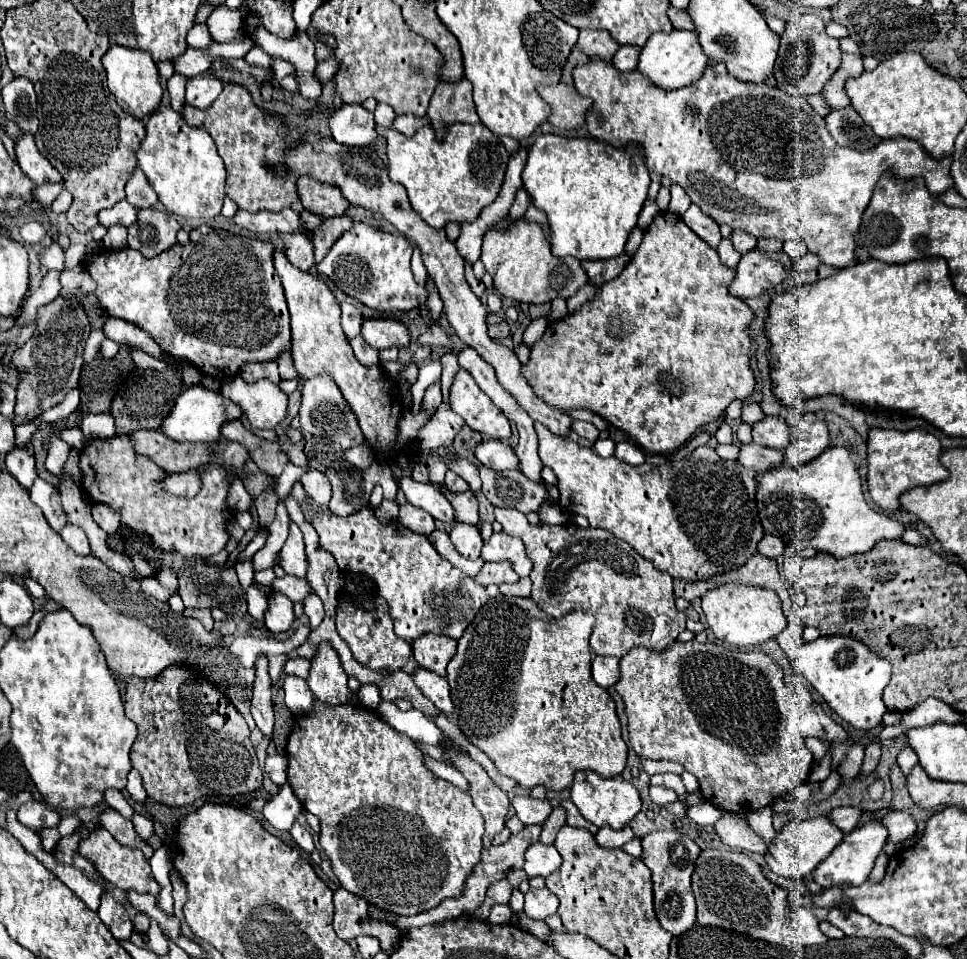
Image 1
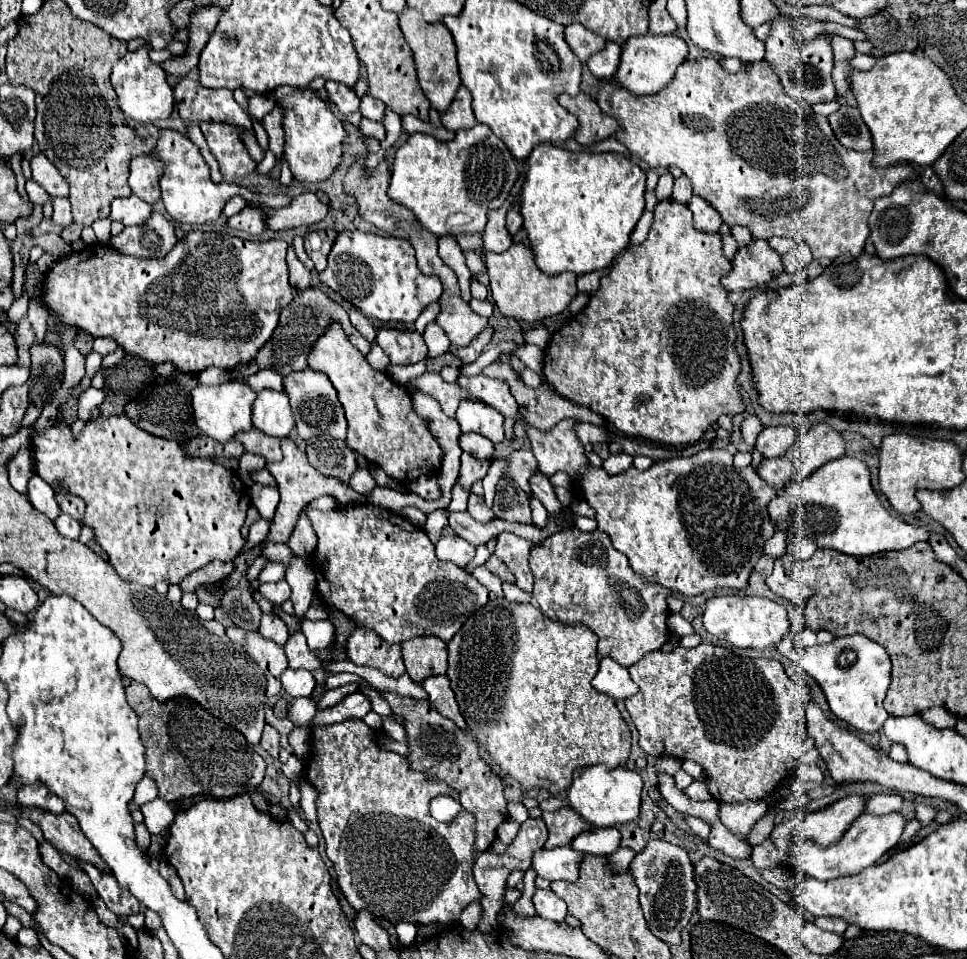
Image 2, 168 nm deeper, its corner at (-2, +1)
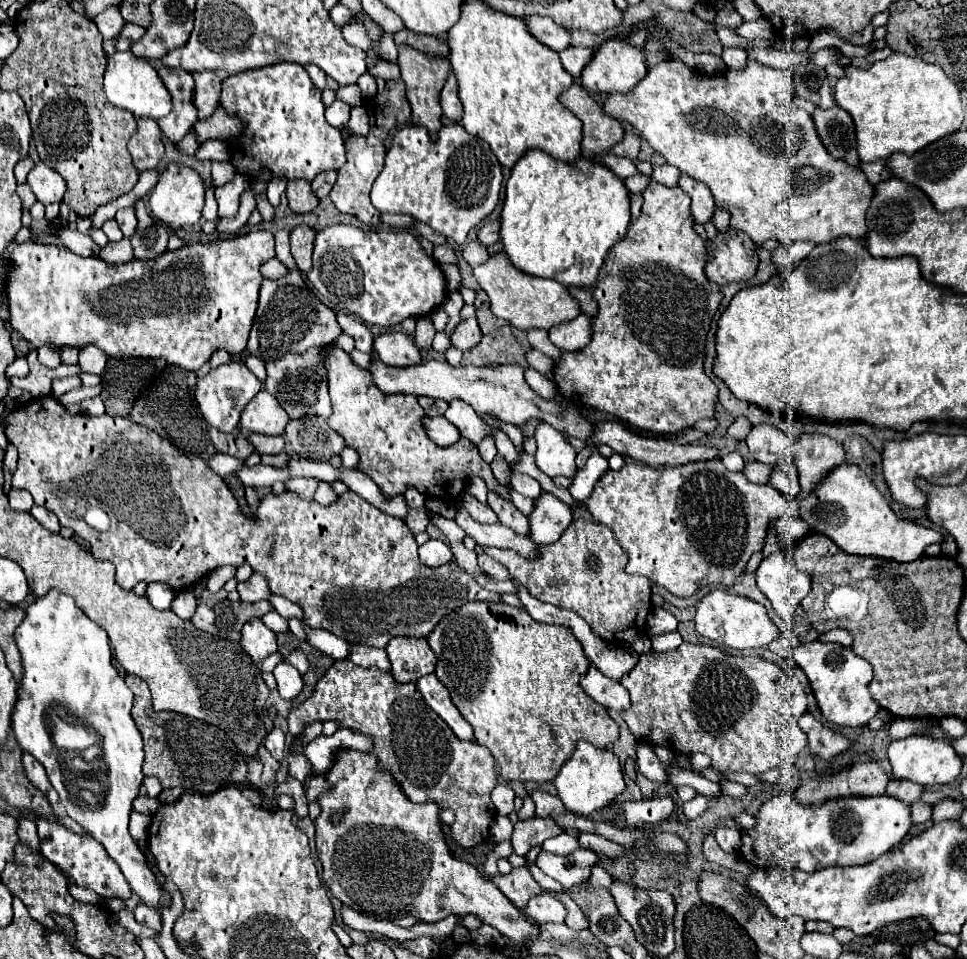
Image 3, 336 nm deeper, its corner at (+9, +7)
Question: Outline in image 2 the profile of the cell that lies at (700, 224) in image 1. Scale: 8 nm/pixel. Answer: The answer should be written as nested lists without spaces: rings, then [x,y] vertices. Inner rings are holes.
[[[698,195],[692,197],[692,201],[688,203],[688,207],[694,213],[694,225],[696,225],[696,229],[700,229],[704,233],[718,233],[718,227],[722,225],[722,217],[720,217],[720,213],[714,207],[710,207]]]

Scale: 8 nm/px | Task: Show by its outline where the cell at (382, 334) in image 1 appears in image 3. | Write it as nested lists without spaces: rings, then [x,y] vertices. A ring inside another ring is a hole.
[[[387,333],[375,337],[377,357],[391,367],[411,367],[421,363],[421,353],[413,339],[405,333]]]

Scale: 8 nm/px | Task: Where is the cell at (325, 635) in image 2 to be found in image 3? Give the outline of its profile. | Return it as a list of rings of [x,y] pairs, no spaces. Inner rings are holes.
[[[305,627],[307,635],[309,635],[309,645],[313,645],[315,649],[319,649],[321,653],[329,655],[331,659],[347,659],[351,649],[347,641],[341,641],[339,637],[323,631],[323,629],[311,629]]]

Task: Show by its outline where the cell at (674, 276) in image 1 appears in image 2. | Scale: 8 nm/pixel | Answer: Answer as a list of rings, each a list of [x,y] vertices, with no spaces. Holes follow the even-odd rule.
[[[674,199],[660,201],[654,209],[654,223],[646,241],[624,249],[614,259],[612,271],[600,279],[600,287],[590,295],[586,309],[570,323],[580,327],[580,337],[572,331],[568,335],[570,327],[552,335],[544,357],[548,385],[558,395],[600,413],[628,437],[672,447],[696,443],[722,413],[738,415],[744,411],[744,399],[736,385],[740,355],[734,347],[734,307],[720,283],[720,277],[730,267],[732,263],[722,255],[718,233],[696,231],[688,205]],[[682,311],[690,313],[686,315],[690,317],[688,323],[680,319],[684,317],[680,315]]]

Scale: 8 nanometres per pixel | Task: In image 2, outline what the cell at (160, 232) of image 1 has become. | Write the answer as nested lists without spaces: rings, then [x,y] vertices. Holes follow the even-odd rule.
[[[152,211],[144,225],[124,227],[124,231],[110,239],[112,247],[124,255],[134,257],[164,257],[176,245],[174,225],[160,213]]]

